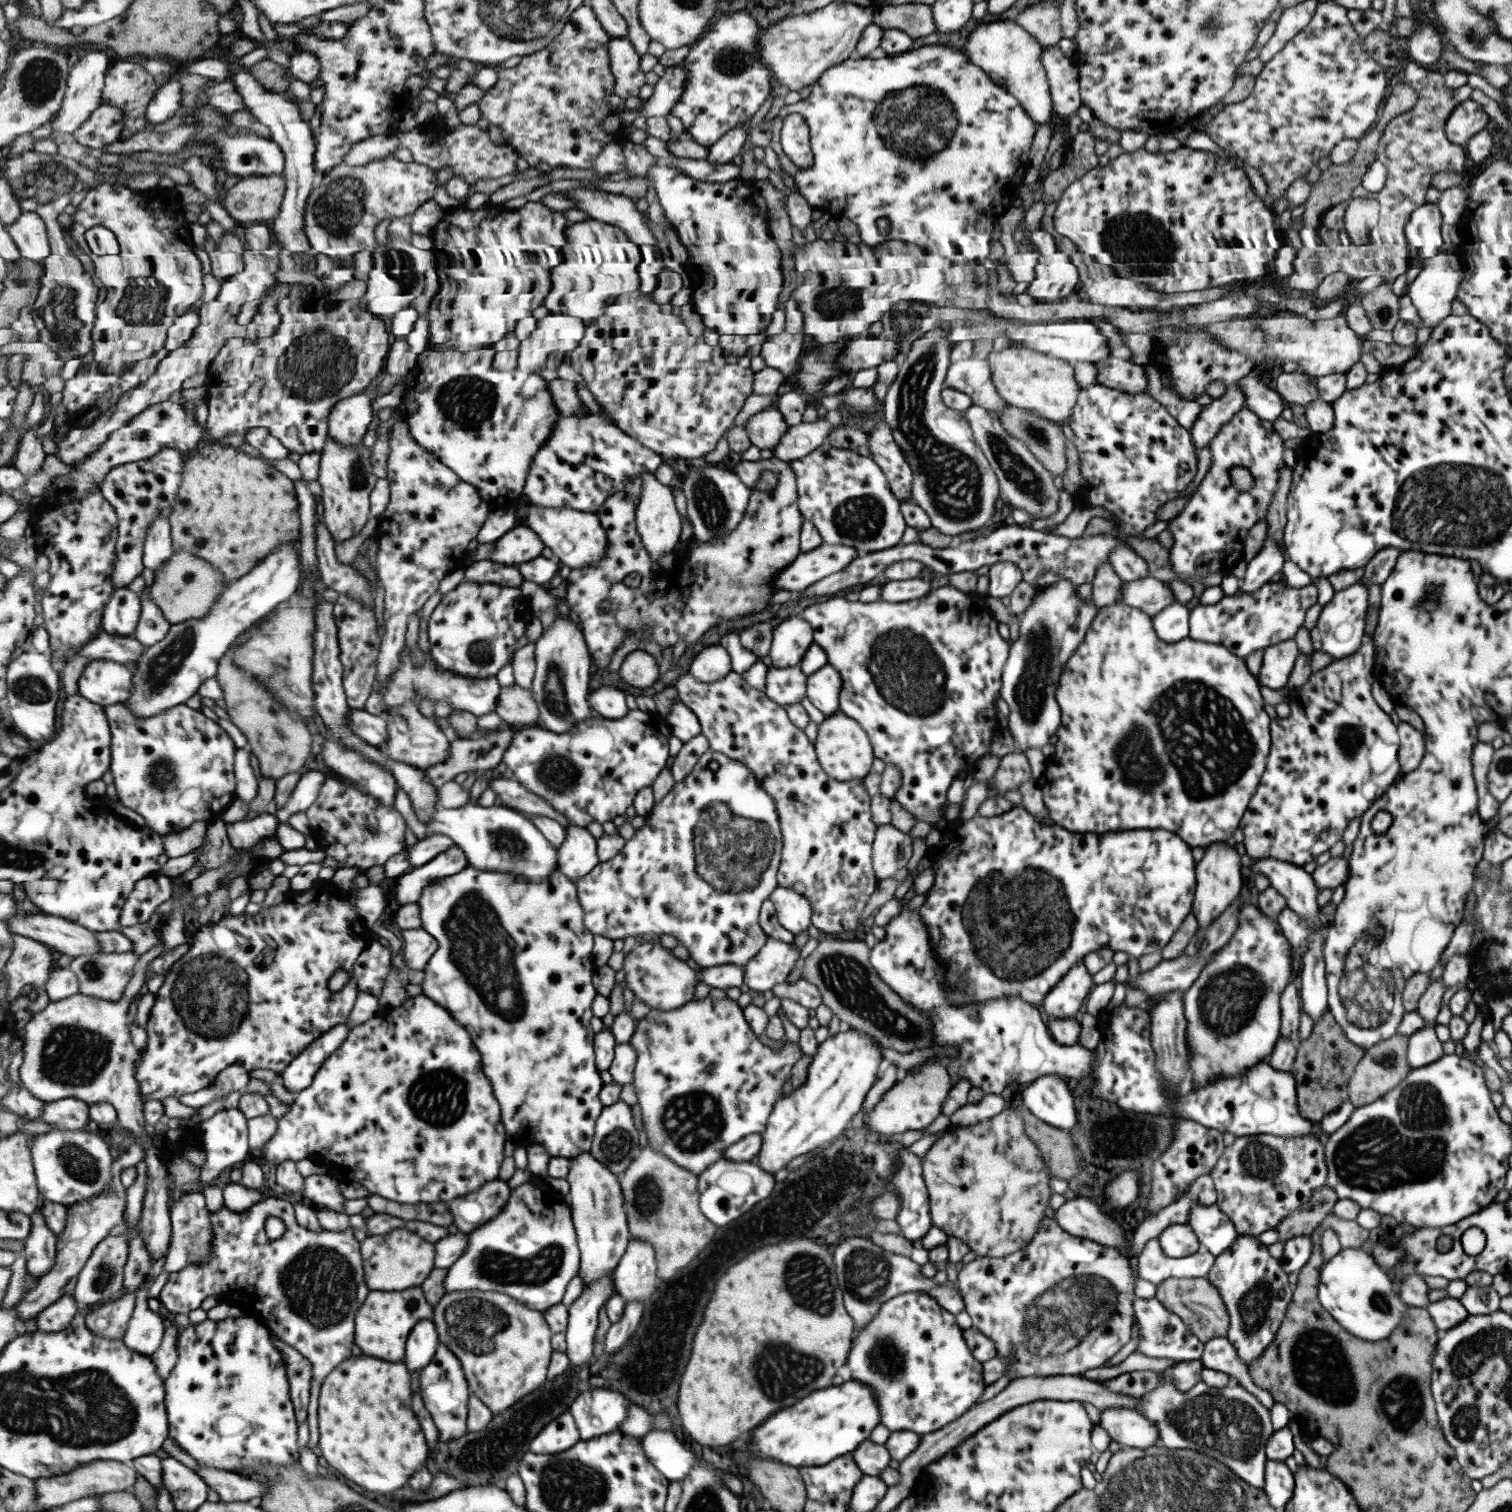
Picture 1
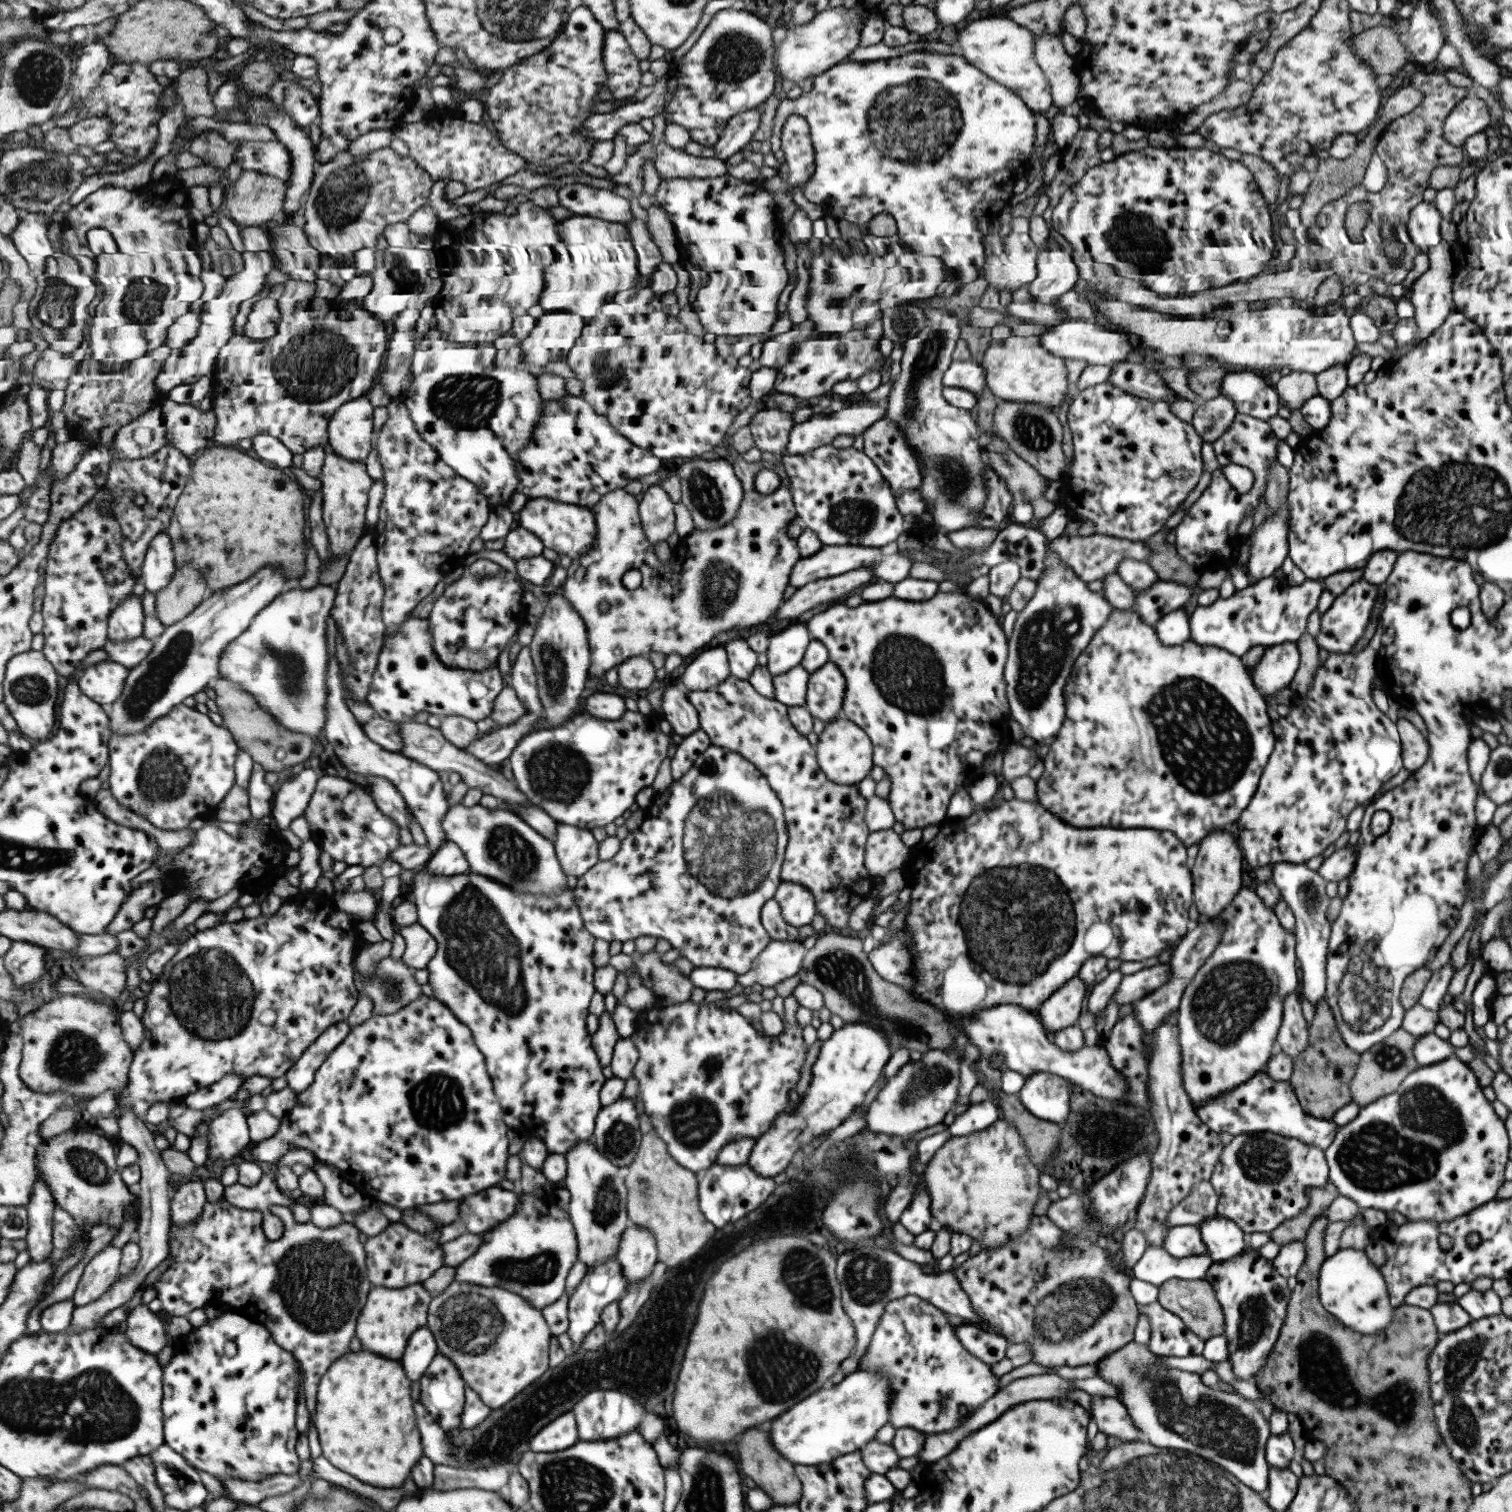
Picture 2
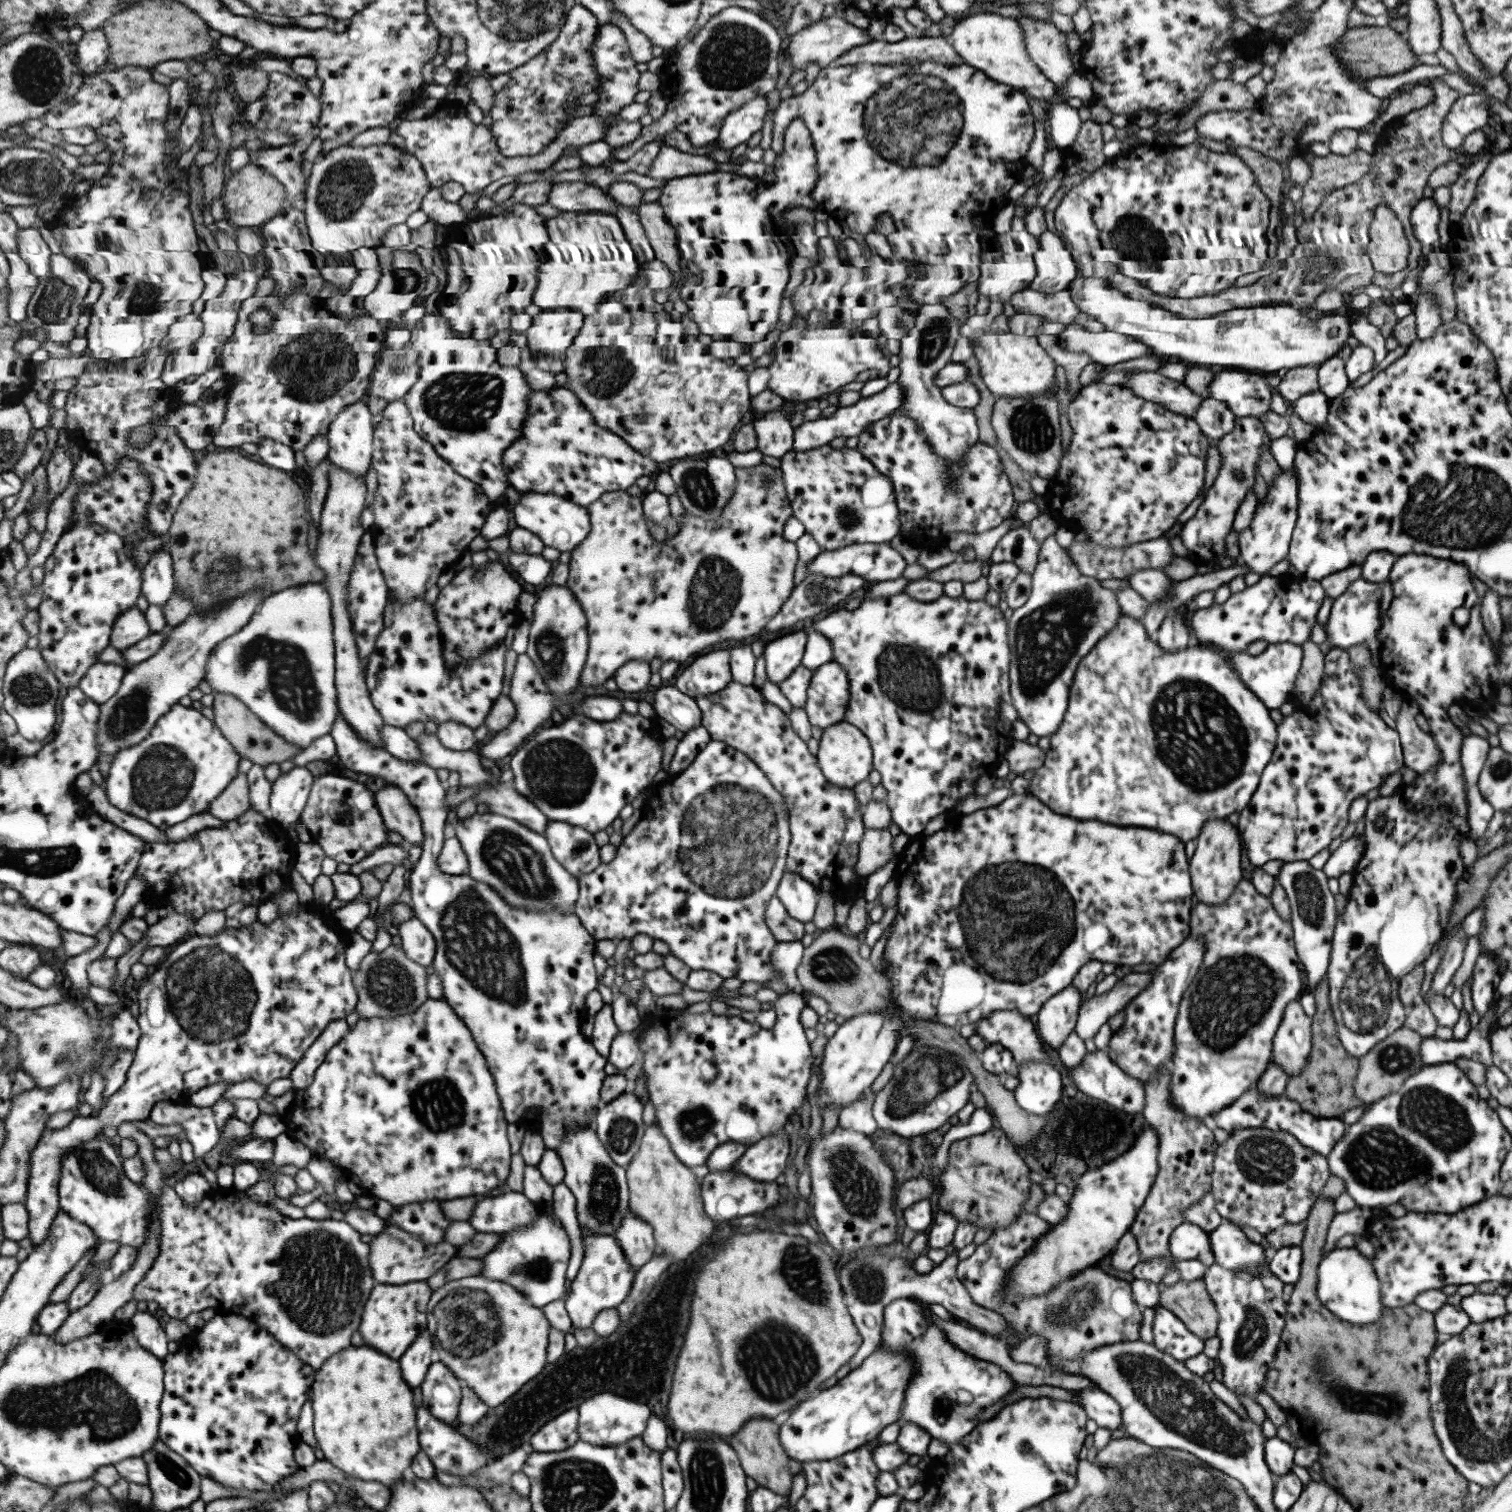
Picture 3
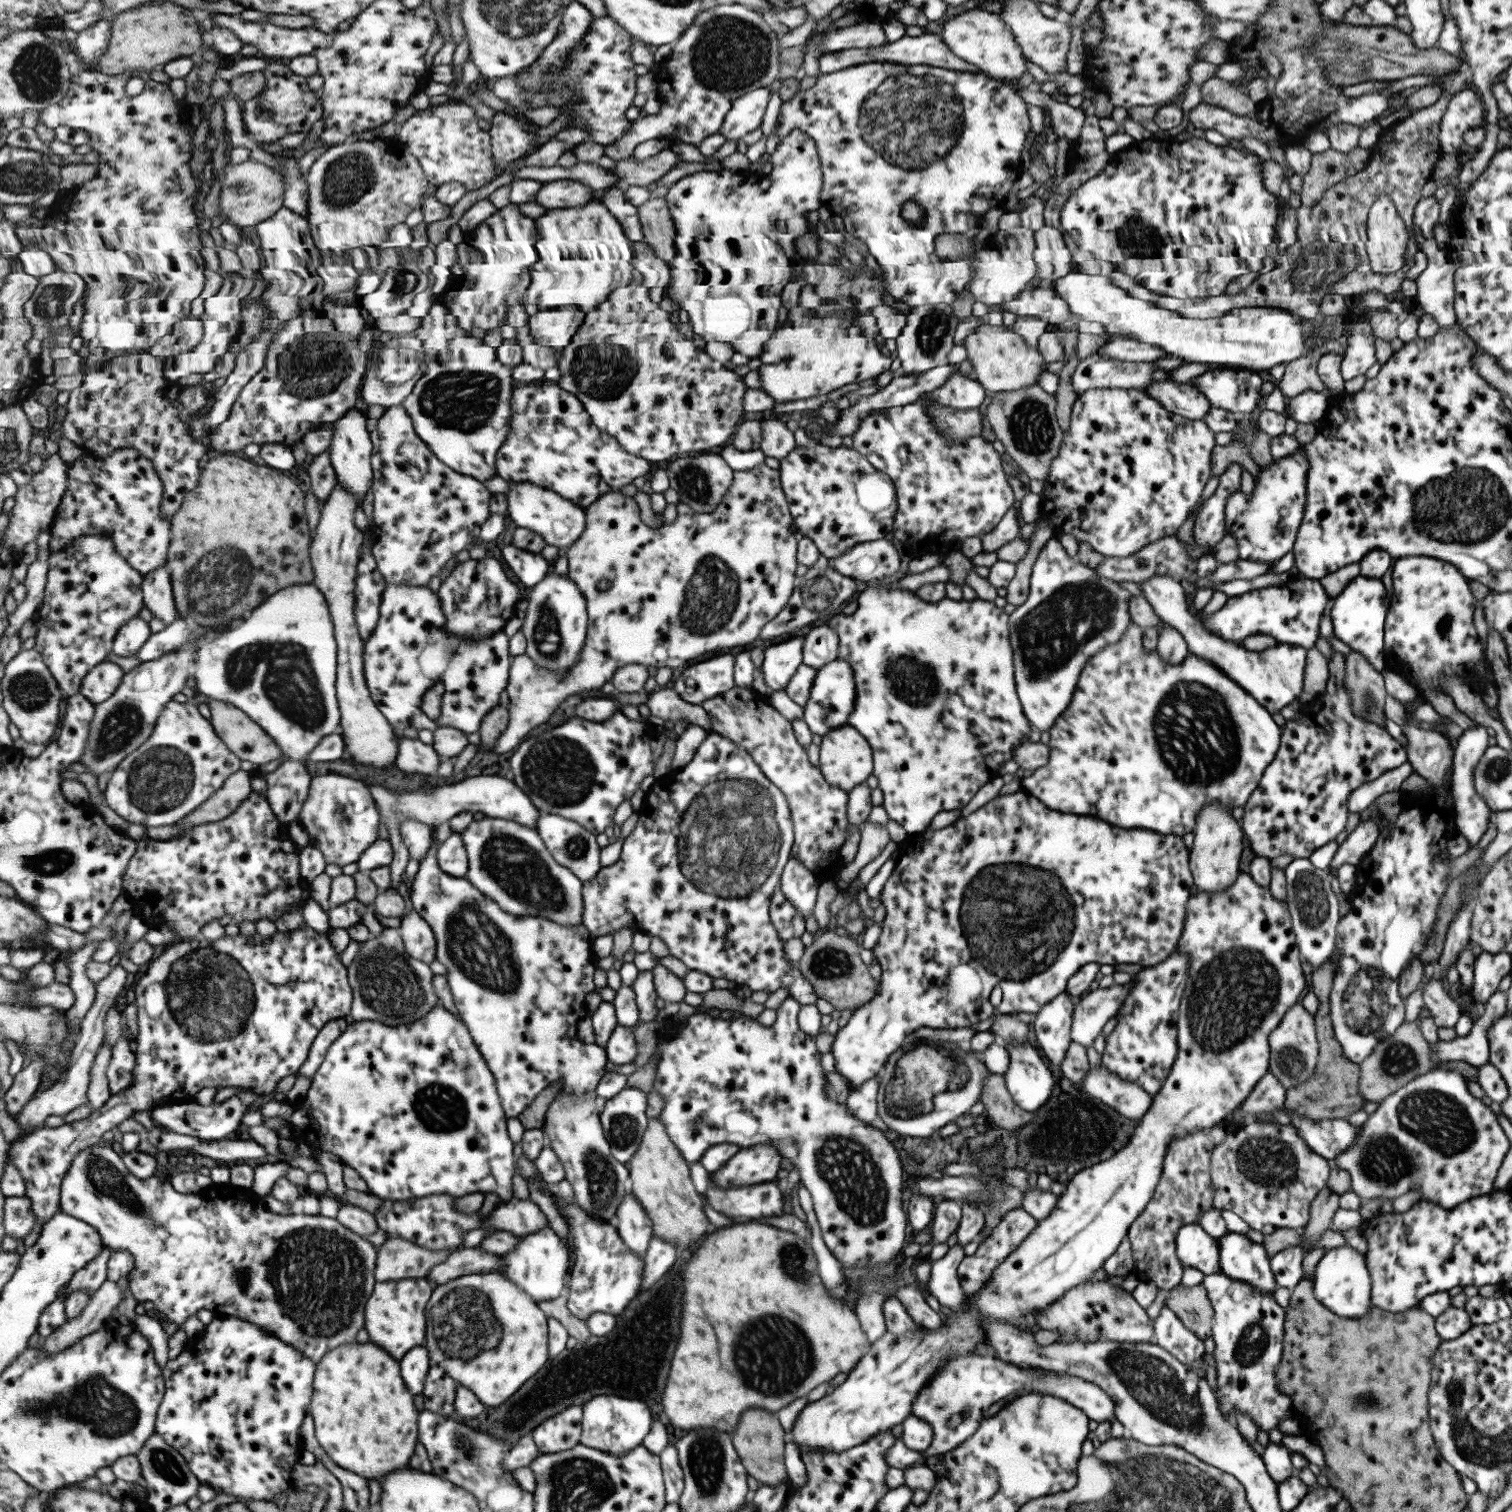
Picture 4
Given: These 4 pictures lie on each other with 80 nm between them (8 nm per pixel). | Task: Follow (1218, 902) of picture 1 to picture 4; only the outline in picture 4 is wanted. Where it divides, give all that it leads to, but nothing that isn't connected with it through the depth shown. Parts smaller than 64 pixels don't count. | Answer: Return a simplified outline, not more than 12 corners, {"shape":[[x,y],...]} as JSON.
{"shape":[[1230,810],[1197,812],[1188,868],[1194,891],[1227,890],[1243,839]]}

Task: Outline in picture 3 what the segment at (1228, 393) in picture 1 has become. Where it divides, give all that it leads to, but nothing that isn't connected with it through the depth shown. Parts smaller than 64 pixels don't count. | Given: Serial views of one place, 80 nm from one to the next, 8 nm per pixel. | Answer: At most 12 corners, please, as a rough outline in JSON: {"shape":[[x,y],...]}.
{"shape":[[1206,398],[1192,419],[1207,440],[1233,428],[1223,402]]}

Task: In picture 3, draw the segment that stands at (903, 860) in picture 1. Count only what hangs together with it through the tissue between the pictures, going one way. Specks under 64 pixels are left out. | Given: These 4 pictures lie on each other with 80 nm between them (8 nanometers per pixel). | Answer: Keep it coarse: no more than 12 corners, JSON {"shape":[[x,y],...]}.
{"shape":[[865,829],[855,875],[867,878],[894,858],[887,829]]}

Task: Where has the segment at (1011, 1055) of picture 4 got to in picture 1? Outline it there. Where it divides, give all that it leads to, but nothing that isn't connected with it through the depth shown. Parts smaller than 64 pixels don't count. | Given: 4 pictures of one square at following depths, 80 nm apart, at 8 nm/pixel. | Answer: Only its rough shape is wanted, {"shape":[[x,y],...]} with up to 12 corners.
{"shape":[[1043,1075],[1020,1087],[1021,1104],[1048,1125],[1073,1128],[1070,1082]]}

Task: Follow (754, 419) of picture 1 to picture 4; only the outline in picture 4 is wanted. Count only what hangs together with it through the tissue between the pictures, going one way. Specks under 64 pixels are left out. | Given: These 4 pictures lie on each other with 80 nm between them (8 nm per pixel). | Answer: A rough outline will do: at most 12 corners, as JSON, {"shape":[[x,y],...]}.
{"shape":[[785,418],[760,422],[764,456],[785,458],[796,447]]}

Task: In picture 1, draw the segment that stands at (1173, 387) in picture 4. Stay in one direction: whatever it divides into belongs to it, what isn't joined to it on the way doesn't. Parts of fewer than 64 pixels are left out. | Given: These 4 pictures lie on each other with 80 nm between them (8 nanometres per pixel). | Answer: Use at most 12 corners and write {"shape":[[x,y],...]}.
{"shape":[[1115,357],[1094,362],[1094,383],[1145,393],[1142,365]]}

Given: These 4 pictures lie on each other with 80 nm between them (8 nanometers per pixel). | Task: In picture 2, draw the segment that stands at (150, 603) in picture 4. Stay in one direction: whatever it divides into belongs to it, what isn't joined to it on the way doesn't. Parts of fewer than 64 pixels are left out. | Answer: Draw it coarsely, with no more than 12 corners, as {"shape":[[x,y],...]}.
{"shape":[[164,530],[152,540],[142,570],[156,598],[177,569],[172,538]]}

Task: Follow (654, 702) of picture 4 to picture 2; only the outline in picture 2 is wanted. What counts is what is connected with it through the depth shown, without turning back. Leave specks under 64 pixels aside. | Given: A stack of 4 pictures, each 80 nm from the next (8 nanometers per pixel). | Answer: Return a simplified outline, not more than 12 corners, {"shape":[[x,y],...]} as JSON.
{"shape":[[685,686],[662,694],[662,717],[683,738],[700,728]]}

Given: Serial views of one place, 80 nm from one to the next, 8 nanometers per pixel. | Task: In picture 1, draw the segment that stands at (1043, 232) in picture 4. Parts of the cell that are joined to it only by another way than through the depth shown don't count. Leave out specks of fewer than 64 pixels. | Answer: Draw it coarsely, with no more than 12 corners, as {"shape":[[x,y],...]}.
{"shape":[[1061,251],[1039,256],[1025,293],[1055,304],[1078,292],[1075,266]]}

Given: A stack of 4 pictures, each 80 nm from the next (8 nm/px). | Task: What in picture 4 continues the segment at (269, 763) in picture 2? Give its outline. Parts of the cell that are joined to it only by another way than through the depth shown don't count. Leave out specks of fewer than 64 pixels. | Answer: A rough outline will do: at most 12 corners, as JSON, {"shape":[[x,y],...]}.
{"shape":[[232,702],[208,704],[216,733],[261,767],[285,757],[257,721]]}

